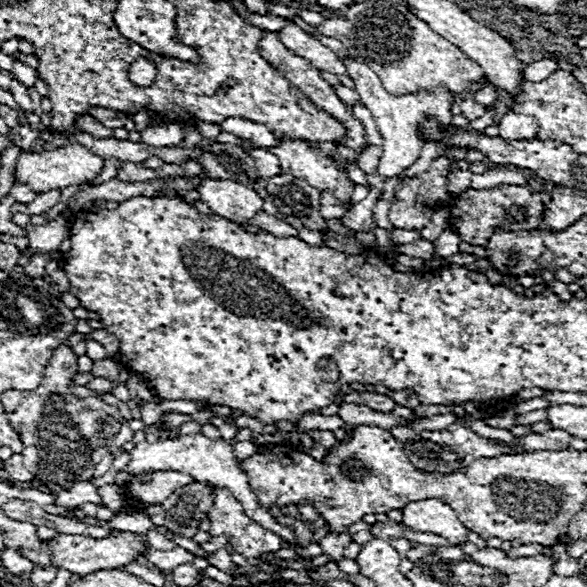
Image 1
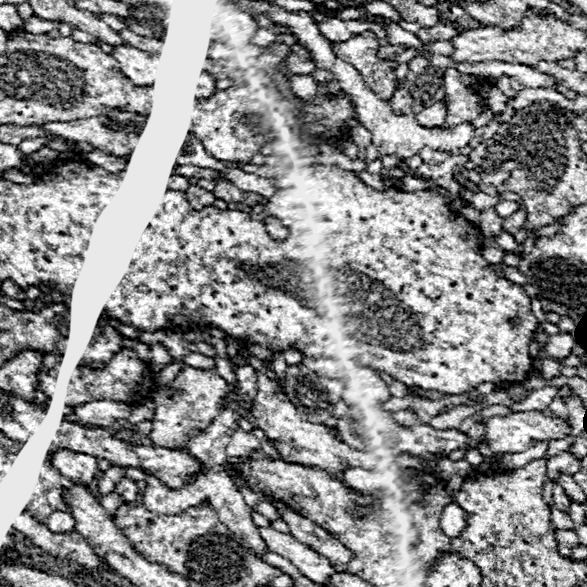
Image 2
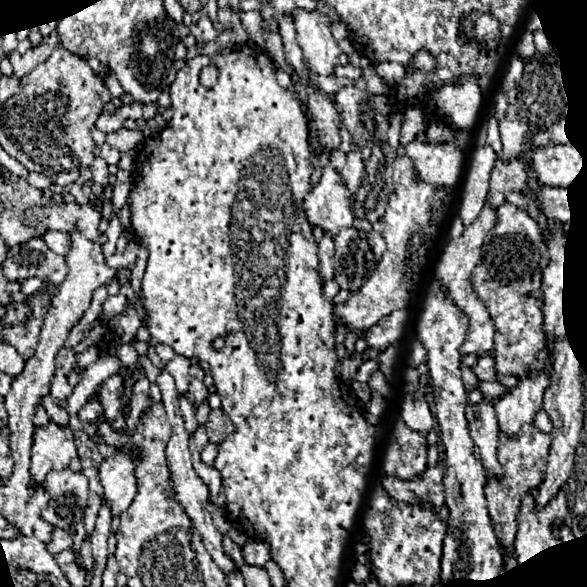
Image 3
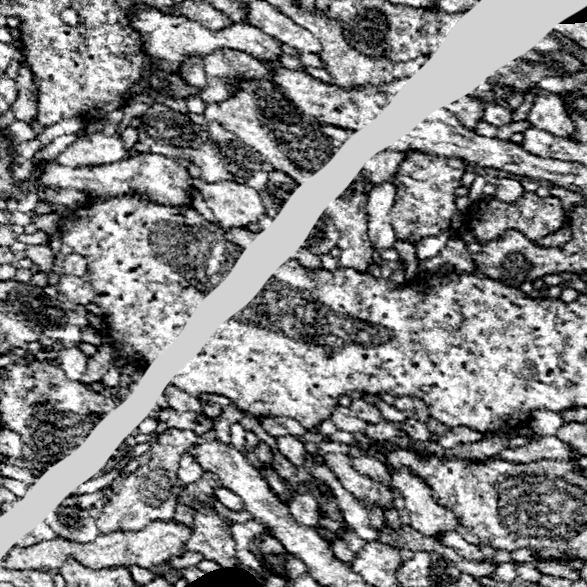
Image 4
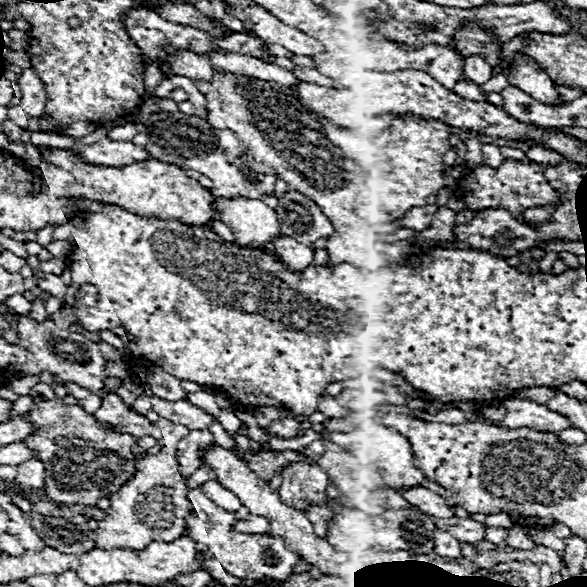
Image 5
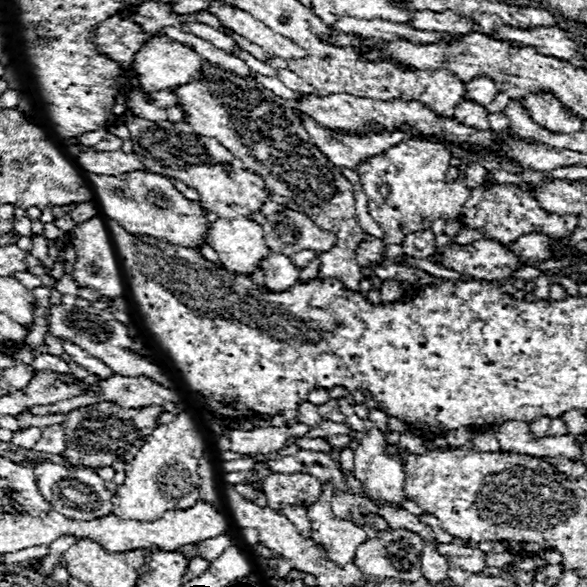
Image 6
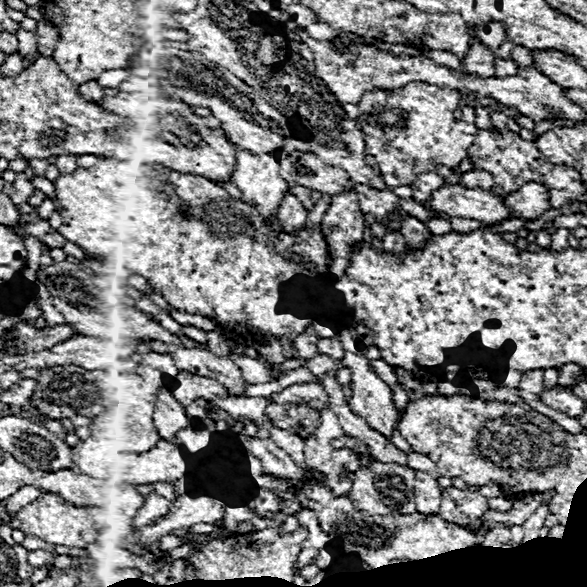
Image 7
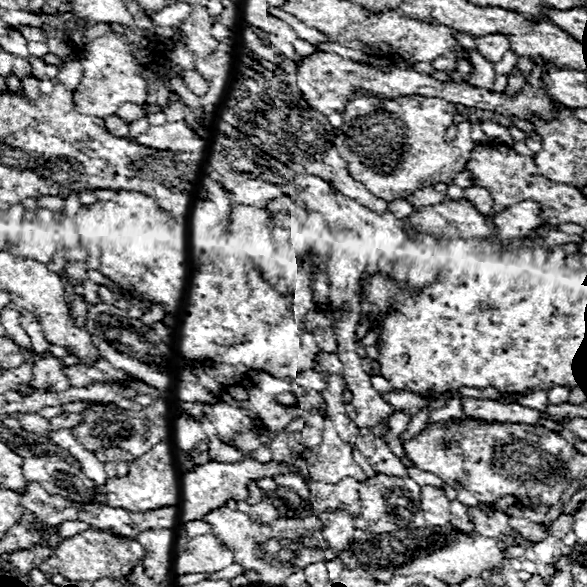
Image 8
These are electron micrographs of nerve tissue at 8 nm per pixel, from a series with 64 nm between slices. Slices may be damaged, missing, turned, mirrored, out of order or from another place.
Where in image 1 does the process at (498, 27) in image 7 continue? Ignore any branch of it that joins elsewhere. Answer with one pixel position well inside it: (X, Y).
(472, 111)

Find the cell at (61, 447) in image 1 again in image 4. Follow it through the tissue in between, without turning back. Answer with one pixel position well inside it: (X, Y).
(64, 428)

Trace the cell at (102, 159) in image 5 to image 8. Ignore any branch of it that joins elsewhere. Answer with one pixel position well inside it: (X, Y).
(177, 137)

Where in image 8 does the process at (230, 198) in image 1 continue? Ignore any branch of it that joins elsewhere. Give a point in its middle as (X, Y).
(249, 234)

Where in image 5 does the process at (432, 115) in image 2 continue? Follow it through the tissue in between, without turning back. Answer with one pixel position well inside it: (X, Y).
(189, 449)

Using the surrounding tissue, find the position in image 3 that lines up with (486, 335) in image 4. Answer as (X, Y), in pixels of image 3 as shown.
(315, 473)

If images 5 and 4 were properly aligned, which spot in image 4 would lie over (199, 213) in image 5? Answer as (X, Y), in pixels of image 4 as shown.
(189, 202)

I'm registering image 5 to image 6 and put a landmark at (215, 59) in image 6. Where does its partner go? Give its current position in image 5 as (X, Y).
(221, 52)

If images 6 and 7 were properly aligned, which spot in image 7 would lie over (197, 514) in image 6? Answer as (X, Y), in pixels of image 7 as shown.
(155, 459)

